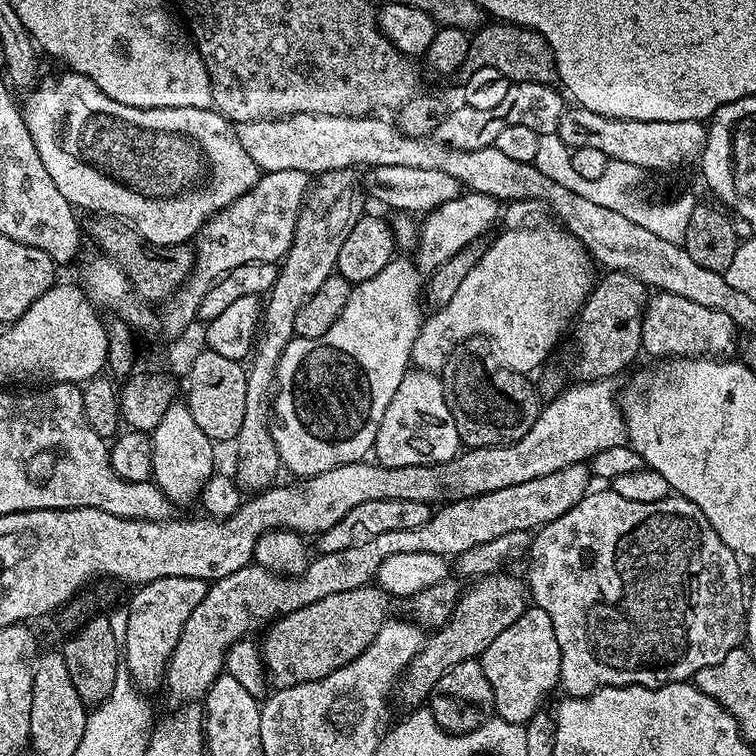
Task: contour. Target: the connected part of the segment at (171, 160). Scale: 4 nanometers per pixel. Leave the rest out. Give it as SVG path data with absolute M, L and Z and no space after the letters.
M64 70L61 73L57 80L52 76L45 75L36 87L27 93L28 101L23 101L22 111L26 126L30 130L30 138L34 138L38 158L42 158L42 166L46 166L50 178L54 178L54 186L58 186L58 194L62 194L62 198L69 200L73 209L85 208L85 213L88 214L105 212L127 220L132 227L137 228L143 234L145 240L152 244L188 244L211 216L215 216L217 212L230 206L230 202L242 198L242 194L250 191L260 179L262 175L260 167L256 165L254 158L250 158L250 154L246 154L246 150L242 150L242 142L238 142L236 137L236 128L225 116L220 115L212 108L135 108L126 106L122 102L114 102L114 98L102 94L102 90L98 90L98 86L94 86L94 82L90 78L71 70Z

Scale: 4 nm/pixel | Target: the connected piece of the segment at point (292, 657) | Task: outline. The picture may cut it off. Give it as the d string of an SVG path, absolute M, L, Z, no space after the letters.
M365 586L334 594L328 600L310 602L308 606L286 612L273 620L263 633L264 644L262 640L262 663L271 683L276 688L289 688L302 682L321 680L334 674L334 670L346 666L354 658L358 658L358 654L362 654L362 650L366 650L366 646L374 642L378 630L384 625L389 615L388 603L390 603L389 597L381 592L379 587Z

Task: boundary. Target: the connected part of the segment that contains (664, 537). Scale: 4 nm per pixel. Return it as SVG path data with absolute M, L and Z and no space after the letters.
M611 490L589 491L574 507L566 510L562 518L554 518L549 524L540 525L531 537L530 555L526 563L526 583L531 599L535 607L550 614L550 622L554 622L554 634L558 634L558 646L562 654L560 684L568 696L588 696L599 688L621 688L627 684L661 688L664 684L688 682L696 677L698 670L714 666L714 662L722 662L722 658L726 658L730 650L741 647L745 639L746 595L744 580L740 577L741 561L730 550L730 546L726 546L726 542L714 534L714 526L710 526L706 514L702 514L694 502L685 500L683 496L670 494L662 502L630 502L630 498L622 498L622 494Z

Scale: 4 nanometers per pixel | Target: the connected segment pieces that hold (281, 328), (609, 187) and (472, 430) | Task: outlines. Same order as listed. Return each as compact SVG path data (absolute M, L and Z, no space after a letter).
M355 167L339 168L315 177L300 208L290 250L279 261L276 281L263 301L262 331L255 340L246 368L246 406L243 407L242 426L234 441L234 479L241 489L267 490L277 483L276 475L282 472L271 425L276 407L276 367L286 346L296 336L294 318L298 318L298 310L302 310L302 306L306 306L306 302L310 302L322 287L322 282L336 272L338 253L342 250L342 242L346 242L346 234L350 234L361 216L365 215L366 196L362 191L361 177L356 177L356 172Z
M556 132L542 134L538 138L538 154L534 161L536 168L546 174L558 186L566 186L566 190L574 190L574 194L582 194L589 202L594 202L598 206L606 206L606 210L614 210L622 214L622 218L630 218L638 226L646 226L646 230L658 234L658 238L666 238L666 242L683 244L686 238L686 226L690 226L690 214L694 214L698 200L690 193L684 192L681 196L676 196L673 200L664 200L661 204L651 204L644 200L644 196L639 192L640 183L646 177L645 169L638 166L630 166L630 162L618 162L609 160L606 170L599 178L581 178L574 174L574 162L572 161L572 149L567 148L562 142L562 138Z
M482 336L470 337L454 348L448 356L447 362L444 363L439 377L444 383L446 406L450 406L454 426L458 426L458 438L465 449L493 448L503 444L512 444L514 441L520 440L522 434L526 434L540 416L542 396L537 385L535 388L528 381L531 379L525 373L515 372L513 368L506 367L498 359L493 345Z

